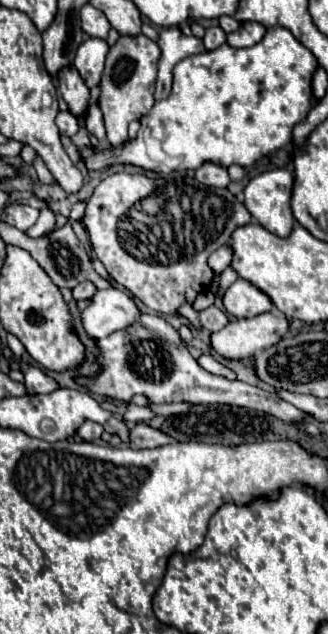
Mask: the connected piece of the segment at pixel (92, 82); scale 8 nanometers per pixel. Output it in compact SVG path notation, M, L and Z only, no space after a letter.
M89 38L77 50L77 56L73 60L73 68L79 72L79 76L83 78L83 82L89 88L97 86L99 80L101 80L103 62L105 62L107 50L109 50L107 42L105 40L97 40L97 38Z

